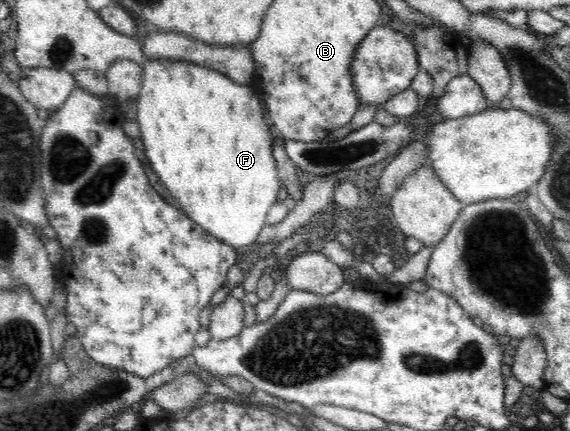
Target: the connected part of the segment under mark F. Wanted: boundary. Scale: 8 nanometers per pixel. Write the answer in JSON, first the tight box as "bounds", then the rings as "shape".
{"bounds":[135,58,283,250],"shape":[[[167,58],[166,60],[154,60],[154,62],[147,60],[146,63],[143,63],[142,88],[140,96],[137,98],[135,120],[138,122],[141,136],[138,144],[145,152],[146,158],[149,160],[149,166],[151,166],[154,174],[158,176],[166,190],[174,196],[176,202],[182,206],[181,211],[183,214],[192,222],[195,222],[196,225],[206,230],[206,232],[210,232],[214,239],[218,239],[218,241],[232,247],[234,250],[257,243],[257,239],[266,225],[270,207],[278,200],[278,192],[283,187],[282,182],[279,180],[277,162],[272,150],[274,137],[270,127],[264,121],[266,118],[267,116],[264,115],[264,110],[262,109],[262,102],[260,102],[260,98],[252,88],[246,84],[234,82],[230,77],[217,70],[206,66],[198,66],[191,62],[167,60]]]}

